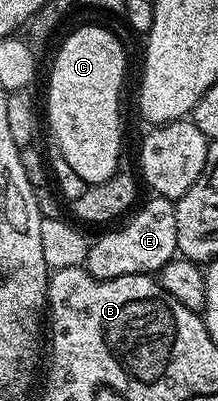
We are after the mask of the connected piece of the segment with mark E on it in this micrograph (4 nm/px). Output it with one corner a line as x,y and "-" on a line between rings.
151,196
149,200
150,202
142,210
139,208
129,220
122,223
127,225
119,224
114,227
119,229
111,228
106,231
111,233
98,238
95,236
91,240
84,267
97,281
107,281
116,279
120,275
136,275
137,273
154,275
169,261
174,260
178,253
175,202
168,200
167,197
156,196

